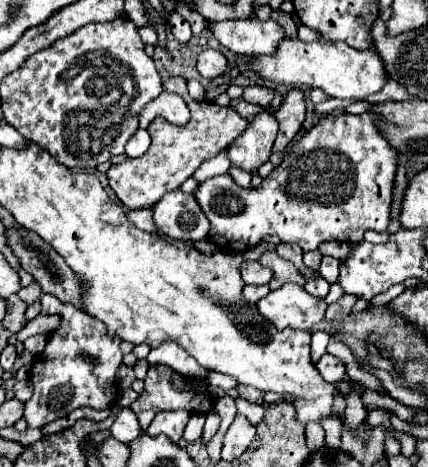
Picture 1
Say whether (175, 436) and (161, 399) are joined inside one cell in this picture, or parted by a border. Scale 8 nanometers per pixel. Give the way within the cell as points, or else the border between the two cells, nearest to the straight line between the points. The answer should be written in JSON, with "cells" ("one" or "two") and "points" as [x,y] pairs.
{"cells":"two","points":[[146,432],[150,423],[156,418],[156,415],[162,411],[183,409],[191,414]]}

